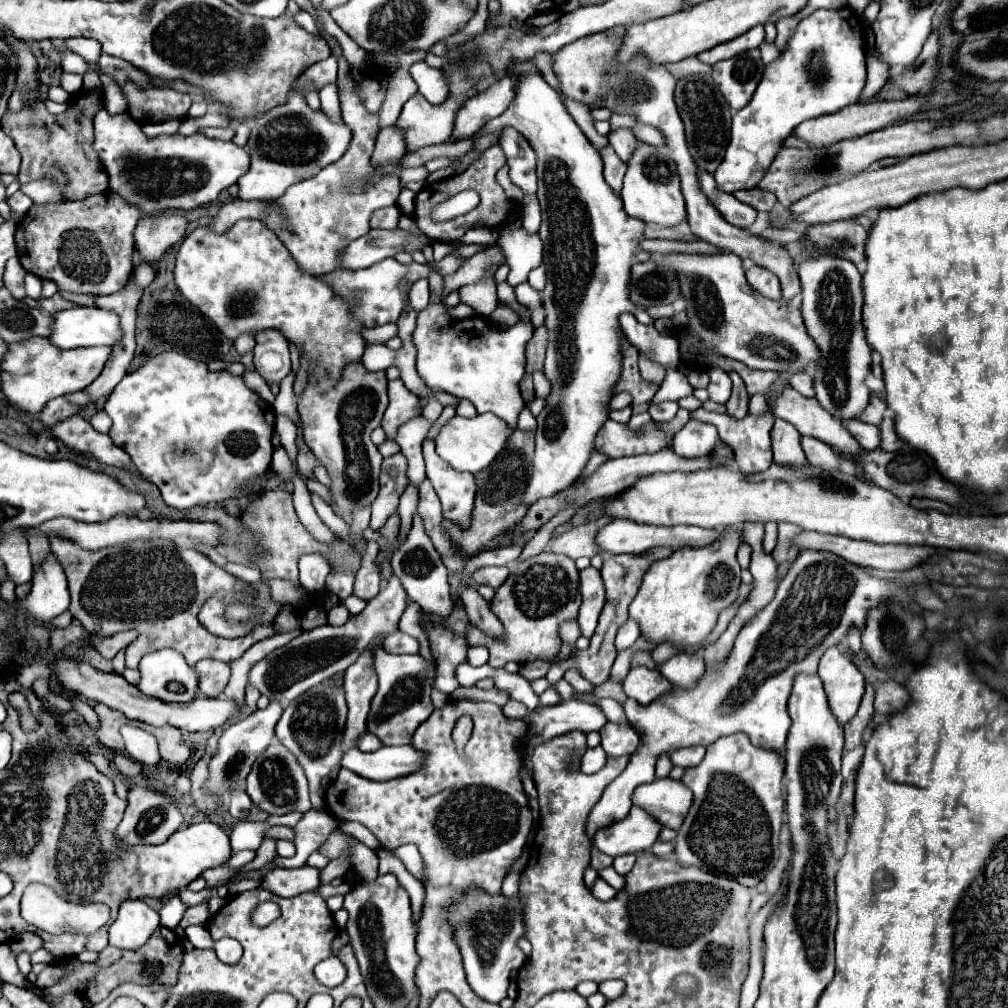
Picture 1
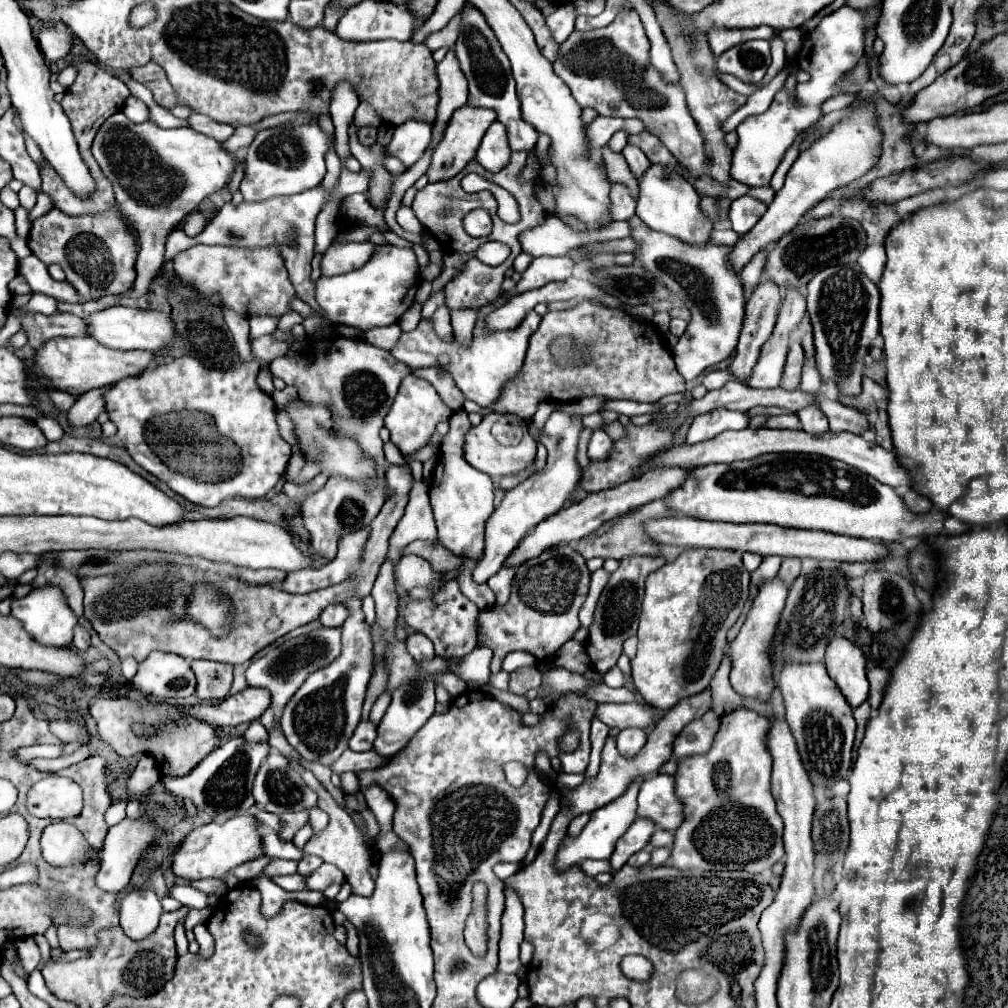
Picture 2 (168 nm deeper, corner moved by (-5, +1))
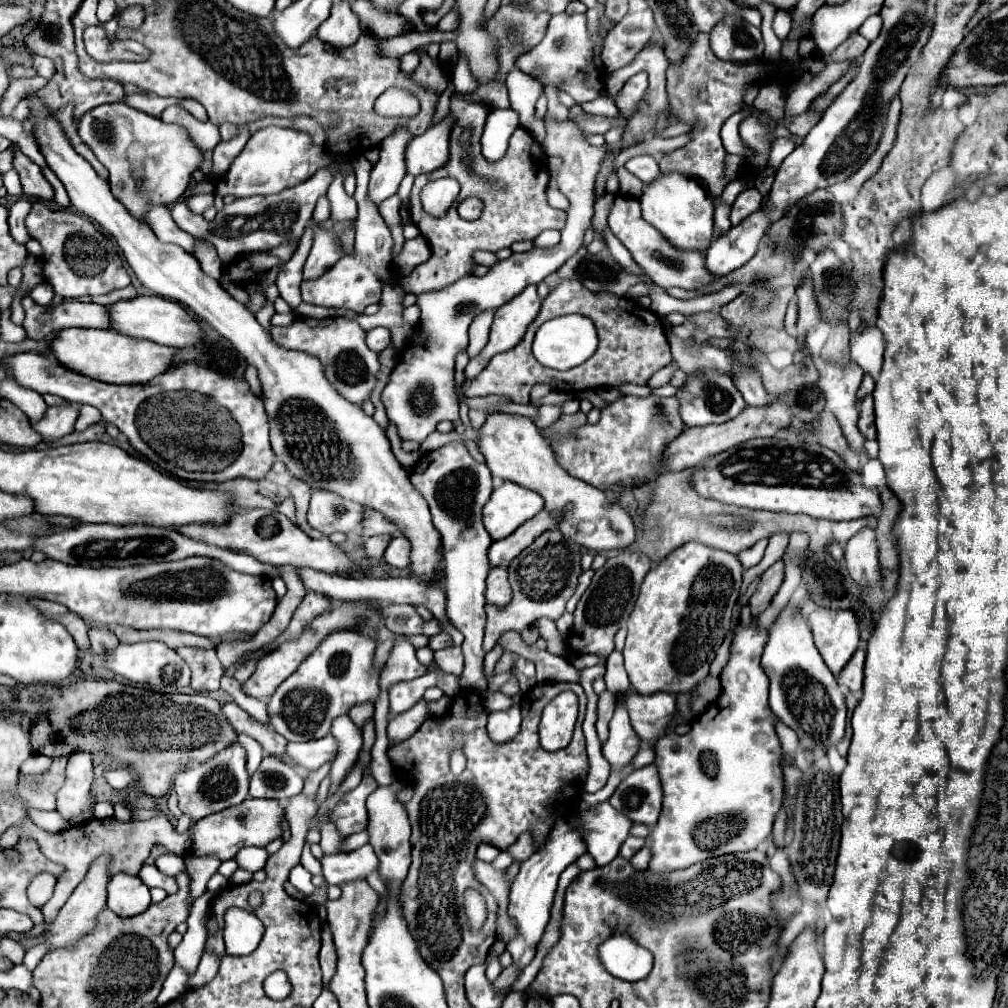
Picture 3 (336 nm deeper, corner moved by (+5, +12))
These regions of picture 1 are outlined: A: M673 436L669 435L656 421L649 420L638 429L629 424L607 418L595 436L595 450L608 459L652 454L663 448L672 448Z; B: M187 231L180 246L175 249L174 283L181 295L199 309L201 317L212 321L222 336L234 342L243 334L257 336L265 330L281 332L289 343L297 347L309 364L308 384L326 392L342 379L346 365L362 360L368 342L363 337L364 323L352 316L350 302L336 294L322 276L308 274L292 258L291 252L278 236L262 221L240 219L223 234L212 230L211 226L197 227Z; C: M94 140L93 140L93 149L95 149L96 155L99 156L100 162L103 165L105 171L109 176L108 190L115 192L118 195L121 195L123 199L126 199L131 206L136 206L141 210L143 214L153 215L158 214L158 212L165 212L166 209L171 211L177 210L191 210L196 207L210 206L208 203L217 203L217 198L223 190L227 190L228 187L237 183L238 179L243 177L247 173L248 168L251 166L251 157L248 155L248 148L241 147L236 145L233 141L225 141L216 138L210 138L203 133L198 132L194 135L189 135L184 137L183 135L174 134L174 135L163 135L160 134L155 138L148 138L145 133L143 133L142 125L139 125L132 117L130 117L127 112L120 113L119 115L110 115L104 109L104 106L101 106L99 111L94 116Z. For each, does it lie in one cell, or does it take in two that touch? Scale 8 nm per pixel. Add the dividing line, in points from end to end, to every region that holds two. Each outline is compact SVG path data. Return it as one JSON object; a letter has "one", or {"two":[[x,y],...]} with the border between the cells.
{"A":"one","B":"one","C":"one"}

